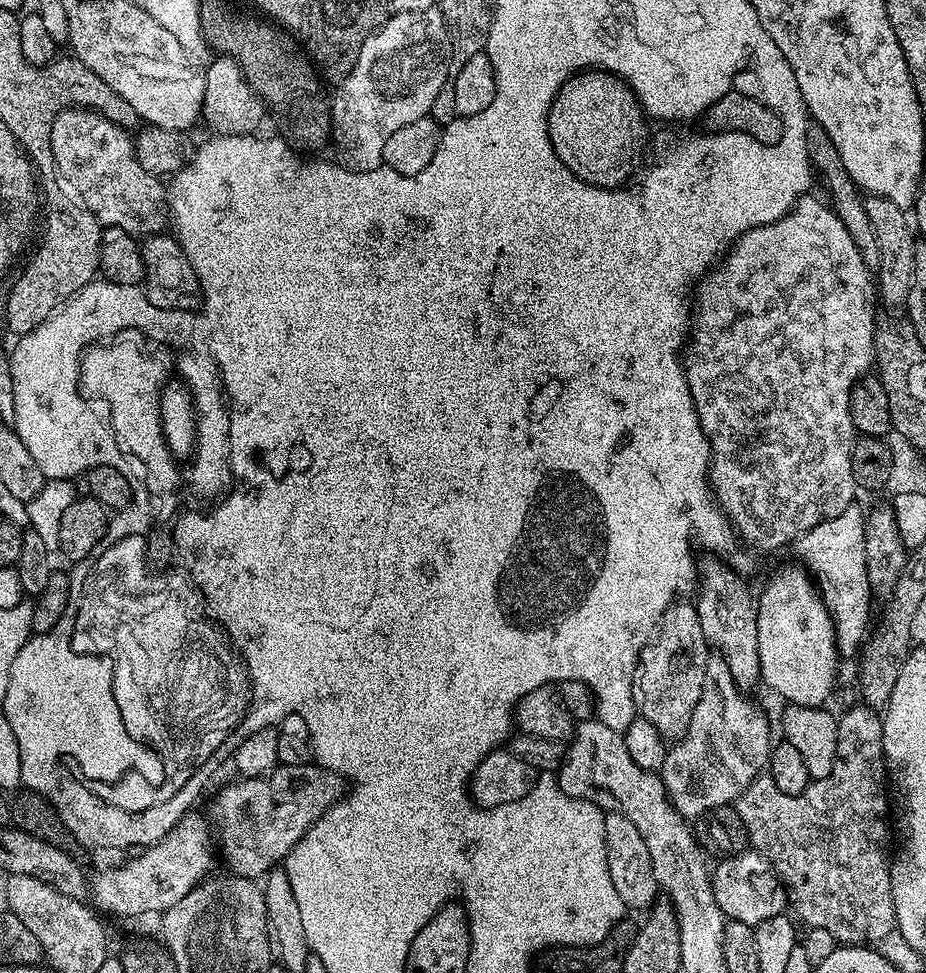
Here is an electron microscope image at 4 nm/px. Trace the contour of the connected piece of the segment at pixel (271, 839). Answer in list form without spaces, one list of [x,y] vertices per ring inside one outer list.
[[[280,764],[265,776],[236,778],[216,796],[212,820],[220,827],[227,871],[259,881],[290,854],[297,842],[345,795],[343,776],[319,764]]]

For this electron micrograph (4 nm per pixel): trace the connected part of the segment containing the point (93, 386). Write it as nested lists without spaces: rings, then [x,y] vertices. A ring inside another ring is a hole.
[[[97,278],[61,304],[34,331],[19,337],[10,351],[16,418],[14,427],[47,481],[43,490],[27,501],[30,528],[42,534],[49,550],[59,549],[58,530],[62,526],[62,514],[66,514],[70,502],[78,498],[78,491],[68,479],[79,472],[80,475],[86,474],[96,466],[96,460],[104,460],[104,444],[108,444],[108,440],[96,440],[96,436],[80,436],[80,416],[76,416],[76,404],[80,404],[80,400],[76,400],[77,383],[83,391],[100,394],[111,401],[122,442],[126,442],[132,451],[140,452],[140,456],[150,457],[151,468],[156,468],[150,472],[158,474],[146,479],[145,483],[150,489],[172,488],[176,482],[167,478],[166,466],[160,466],[160,463],[166,462],[163,452],[168,448],[163,438],[159,404],[154,404],[154,400],[148,398],[140,398],[140,376],[136,378],[132,372],[118,372],[116,350],[96,349],[85,357],[81,356],[80,345],[85,341],[132,322],[130,316],[126,316],[126,310],[128,306],[124,308],[118,300],[118,290],[110,290],[110,281]]]

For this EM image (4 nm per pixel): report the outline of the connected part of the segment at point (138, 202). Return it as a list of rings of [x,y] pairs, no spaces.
[[[67,108],[56,113],[54,126],[50,130],[50,150],[54,154],[55,177],[61,185],[69,188],[71,195],[96,216],[101,225],[126,230],[137,238],[147,238],[163,233],[170,224],[168,194],[157,177],[142,168],[136,156],[133,137],[119,128],[110,118],[90,108]]]

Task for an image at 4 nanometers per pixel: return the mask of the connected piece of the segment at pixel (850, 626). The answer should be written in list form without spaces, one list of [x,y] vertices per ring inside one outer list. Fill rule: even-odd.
[[[847,508],[838,518],[814,526],[794,544],[794,549],[800,555],[799,563],[814,577],[824,605],[828,607],[832,624],[836,628],[836,642],[840,646],[859,645],[865,639],[870,628],[868,603],[874,600],[872,589],[868,586],[864,553],[866,516],[858,508]]]

